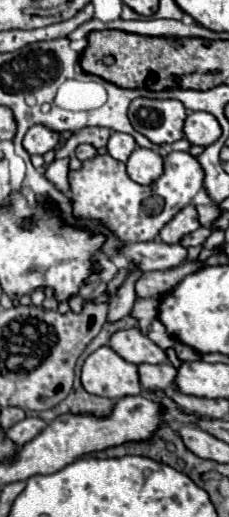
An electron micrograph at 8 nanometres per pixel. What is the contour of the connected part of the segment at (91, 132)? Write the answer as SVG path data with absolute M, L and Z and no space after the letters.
M84 127L84 129L80 129L78 133L74 133L74 135L66 141L64 147L56 151L55 158L69 158L70 154L75 152L76 147L78 147L80 143L90 143L90 145L94 145L96 149L98 149L98 147L106 147L108 137L110 137L110 129L104 129L104 127Z

